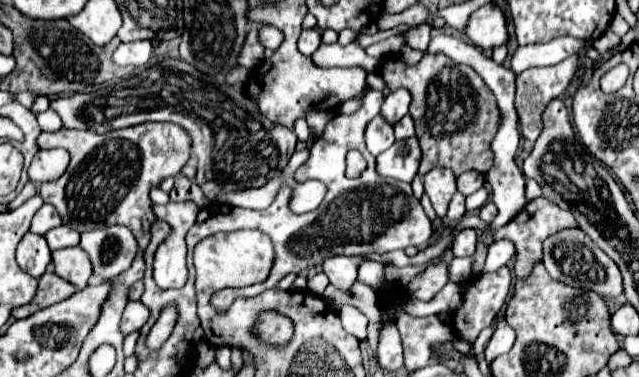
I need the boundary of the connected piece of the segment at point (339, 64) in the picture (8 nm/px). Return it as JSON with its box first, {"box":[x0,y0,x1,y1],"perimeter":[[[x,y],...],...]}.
{"box":[312,42,380,74],"perimeter":[[[352,42],[348,46],[322,44],[318,48],[318,52],[314,52],[312,60],[314,60],[314,64],[318,64],[322,68],[354,68],[354,66],[360,66],[368,74],[378,72],[378,66],[380,66],[380,62],[370,58],[358,42]]]}

